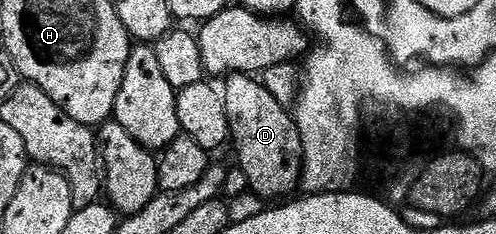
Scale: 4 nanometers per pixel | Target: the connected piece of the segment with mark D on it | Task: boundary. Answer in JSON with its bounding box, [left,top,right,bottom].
[221,74,304,199]

